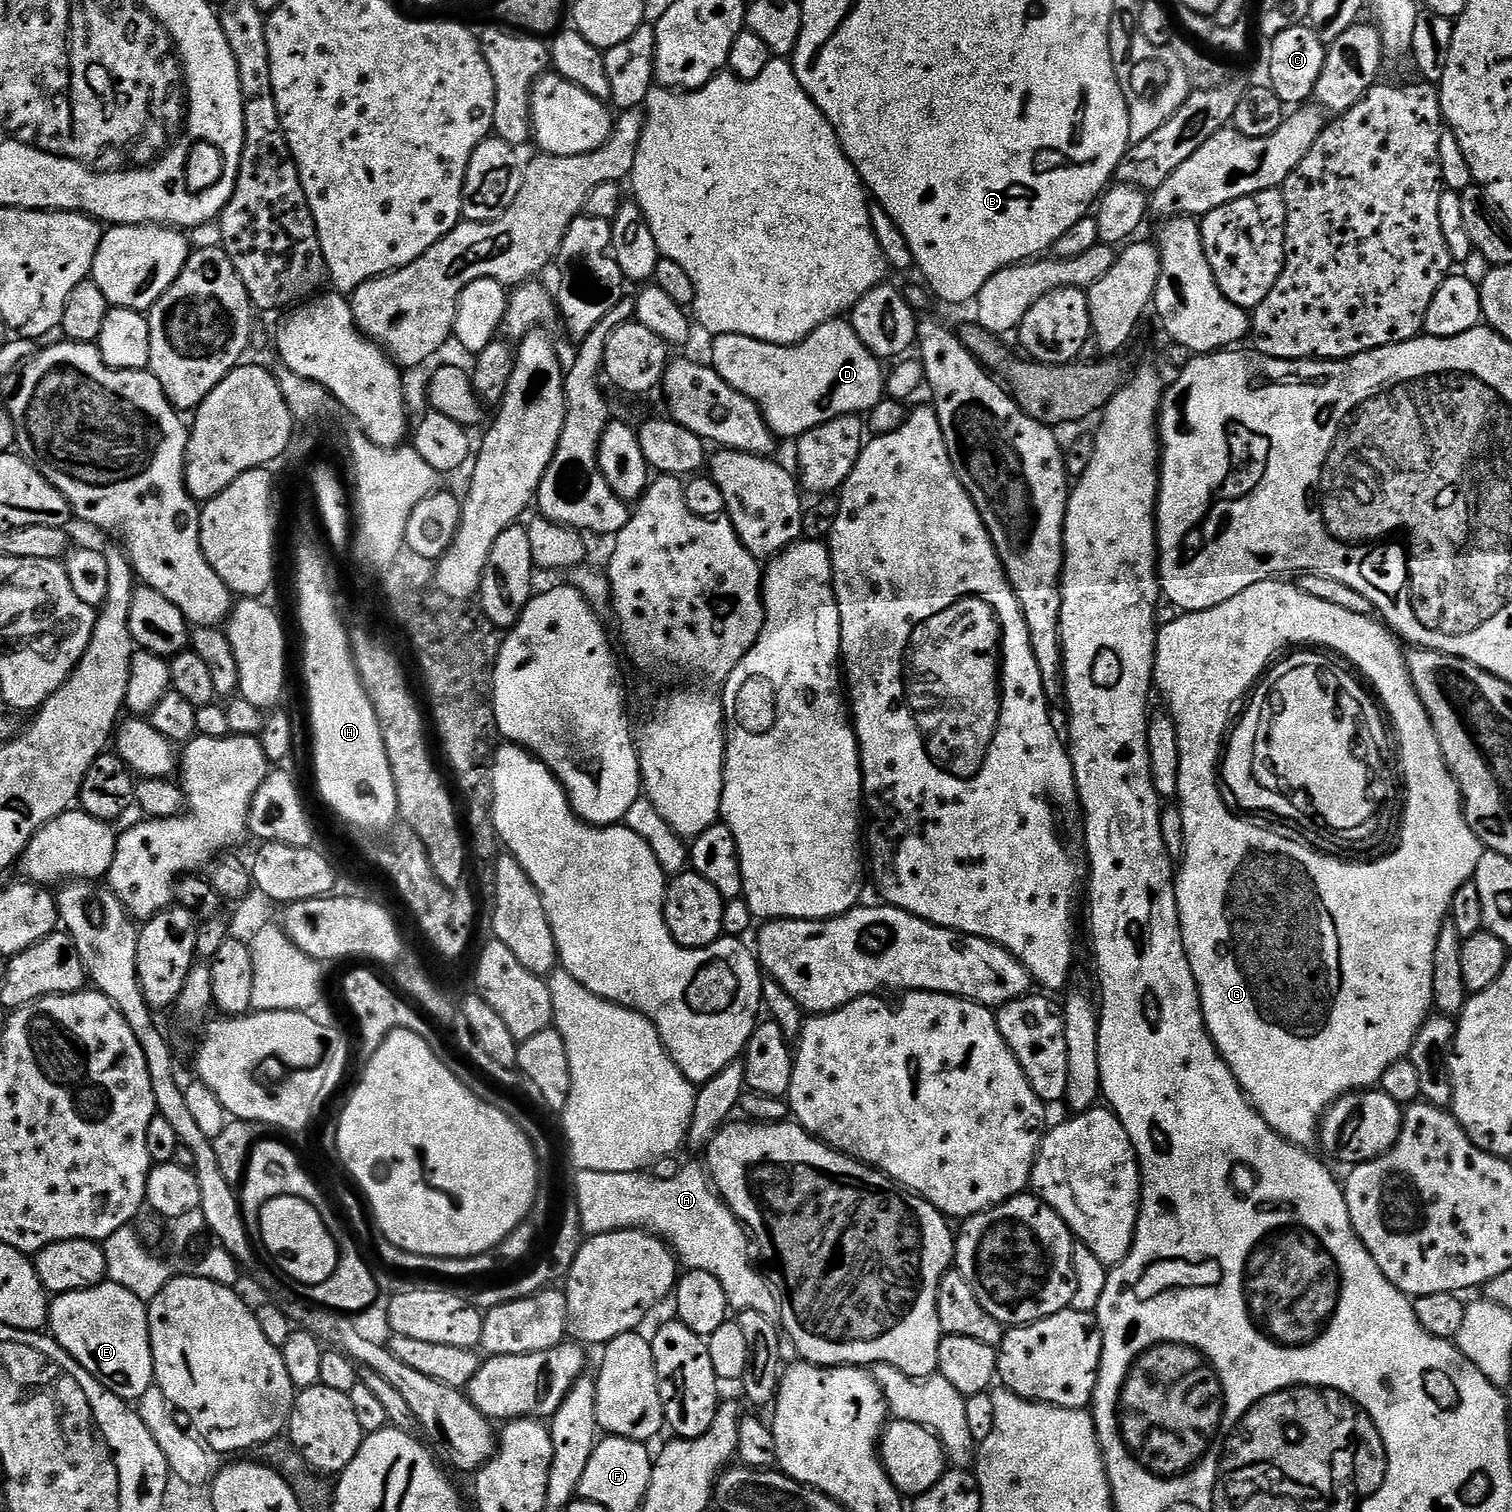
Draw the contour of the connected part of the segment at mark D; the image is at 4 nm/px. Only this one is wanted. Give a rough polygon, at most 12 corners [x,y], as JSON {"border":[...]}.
{"border":[[847,319],[798,344],[715,337],[711,367],[799,438],[885,399]]}

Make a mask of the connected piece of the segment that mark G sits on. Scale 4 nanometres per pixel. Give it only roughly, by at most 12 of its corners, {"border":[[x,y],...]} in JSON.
{"border":[[1379,619],[1156,633],[1184,949],[1317,1143],[1486,849]]}

